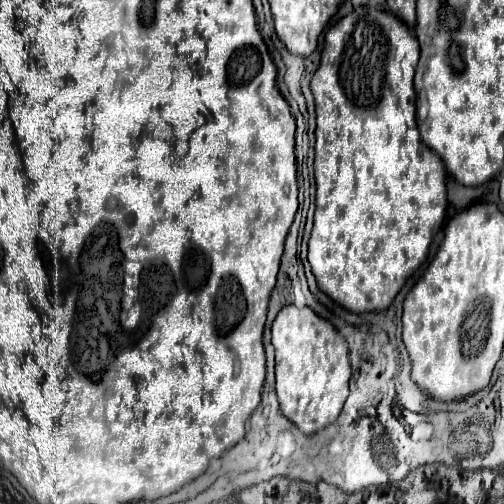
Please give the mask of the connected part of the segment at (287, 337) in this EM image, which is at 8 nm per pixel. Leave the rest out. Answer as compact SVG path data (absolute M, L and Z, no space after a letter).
M284 306L272 324L276 348L276 392L282 414L304 434L314 434L332 424L348 396L350 356L340 332L320 318L310 306Z

